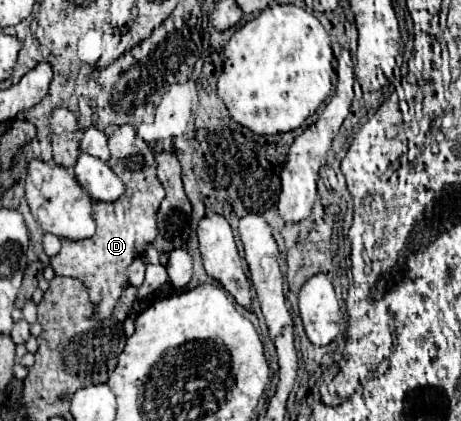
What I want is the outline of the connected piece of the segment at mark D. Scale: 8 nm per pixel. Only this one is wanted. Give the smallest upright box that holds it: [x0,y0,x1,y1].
[50,125,166,319]

